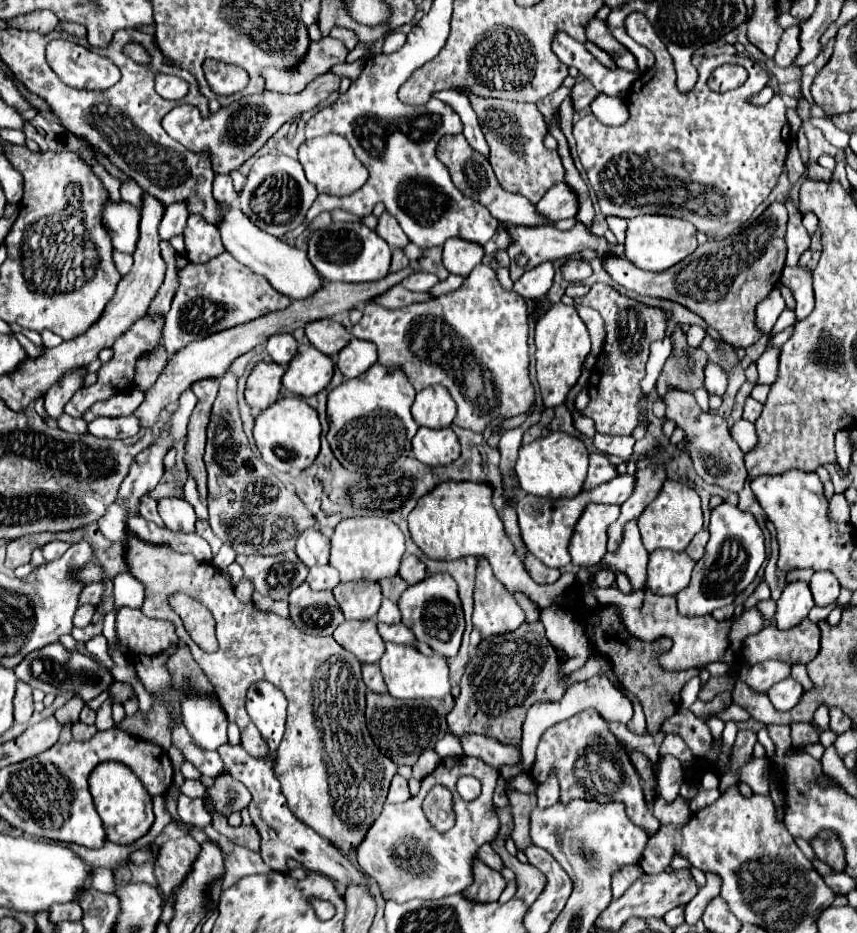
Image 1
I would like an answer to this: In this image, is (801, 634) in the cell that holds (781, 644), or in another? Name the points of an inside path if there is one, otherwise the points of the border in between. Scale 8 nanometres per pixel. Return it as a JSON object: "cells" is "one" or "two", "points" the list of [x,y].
{"cells":"one","points":[[792,640]]}

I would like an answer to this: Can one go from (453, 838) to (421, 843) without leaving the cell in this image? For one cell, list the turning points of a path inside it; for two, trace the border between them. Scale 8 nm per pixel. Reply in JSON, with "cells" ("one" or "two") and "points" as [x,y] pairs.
{"cells":"one","points":[[439,844]]}

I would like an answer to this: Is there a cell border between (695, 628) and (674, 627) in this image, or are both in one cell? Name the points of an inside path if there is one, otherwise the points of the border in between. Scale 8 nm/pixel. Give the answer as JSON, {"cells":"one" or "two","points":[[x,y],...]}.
{"cells":"one","points":[[681,624]]}

